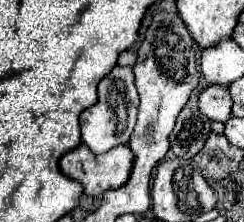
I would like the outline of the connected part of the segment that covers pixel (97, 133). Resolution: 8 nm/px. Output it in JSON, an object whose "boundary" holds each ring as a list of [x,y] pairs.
{"boundary":[[[114,66],[112,72],[100,80],[98,88],[100,88],[98,102],[80,114],[80,130],[82,130],[82,142],[94,154],[104,154],[110,148],[126,144],[134,130],[134,124],[136,124],[138,94],[136,94],[136,86],[134,86],[132,68]]]}

